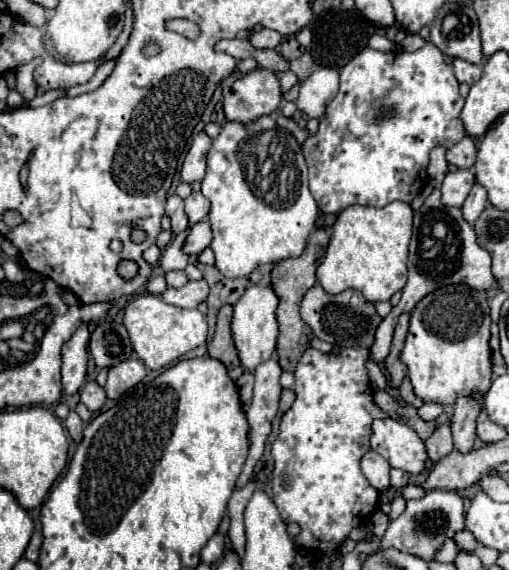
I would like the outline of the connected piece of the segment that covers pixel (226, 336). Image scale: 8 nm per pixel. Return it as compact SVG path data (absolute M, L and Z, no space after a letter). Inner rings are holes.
M224 304L218 312L218 326L214 338L208 344L208 356L222 360L228 370L240 366L238 350L234 348L234 340L230 332L230 322L232 322L232 304Z

